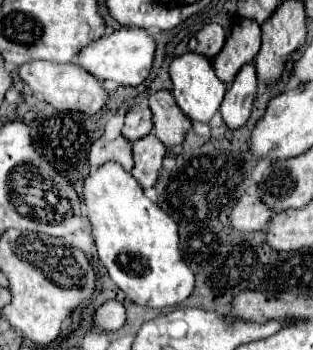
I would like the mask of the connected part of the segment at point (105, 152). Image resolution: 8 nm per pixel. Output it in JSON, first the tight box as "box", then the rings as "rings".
{"box":[89,135,133,171],"rings":[[[121,135],[113,141],[107,141],[107,139],[97,139],[93,145],[91,145],[91,151],[89,151],[89,163],[93,167],[99,167],[107,161],[117,161],[123,165],[123,169],[131,171],[133,169],[133,151],[131,151],[131,143]]]}

